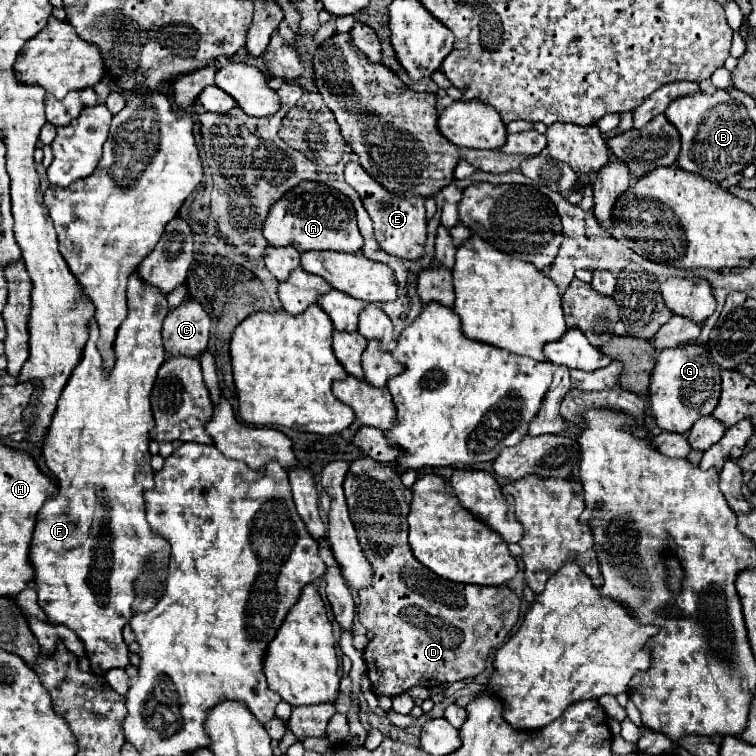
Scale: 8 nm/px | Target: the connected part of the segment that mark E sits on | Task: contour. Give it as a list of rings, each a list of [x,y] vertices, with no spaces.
[[[352,155],[350,163],[344,169],[346,181],[358,191],[370,219],[374,221],[374,235],[380,243],[380,247],[396,257],[402,259],[418,259],[424,255],[424,243],[426,243],[426,211],[424,211],[424,199],[422,197],[400,197],[394,193],[388,193],[372,175],[364,171],[364,167],[358,163],[358,157]]]

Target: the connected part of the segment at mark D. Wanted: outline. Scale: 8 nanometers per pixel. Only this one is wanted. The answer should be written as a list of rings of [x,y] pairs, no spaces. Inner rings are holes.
[[[368,455],[358,457],[356,461],[350,463],[350,469],[346,473],[344,495],[350,511],[386,511],[386,513],[350,513],[350,519],[358,531],[358,539],[364,547],[364,553],[370,559],[376,573],[372,587],[360,593],[360,605],[358,605],[358,621],[368,631],[374,633],[372,641],[364,649],[366,673],[374,693],[394,697],[406,693],[414,685],[434,687],[460,679],[472,679],[478,673],[482,673],[490,649],[500,647],[504,643],[506,635],[510,633],[510,629],[518,619],[520,613],[518,595],[508,585],[480,587],[436,577],[436,573],[432,573],[428,567],[416,561],[414,553],[410,553],[412,549],[408,543],[398,543],[406,541],[408,533],[406,517],[410,511],[412,491],[402,485],[400,475],[398,471],[394,471],[394,467],[380,461],[372,461],[372,457]]]

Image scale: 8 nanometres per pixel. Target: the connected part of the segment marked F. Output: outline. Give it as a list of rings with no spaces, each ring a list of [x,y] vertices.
[[[136,271],[128,277],[128,317],[118,327],[114,341],[116,363],[108,373],[102,363],[102,355],[96,349],[98,327],[96,319],[88,321],[88,341],[84,345],[84,357],[72,371],[60,399],[52,423],[46,431],[42,453],[48,469],[54,473],[60,485],[60,493],[52,497],[38,513],[38,523],[34,531],[30,561],[36,571],[36,591],[38,603],[44,609],[50,623],[68,625],[84,641],[88,659],[92,667],[108,671],[112,667],[128,667],[128,649],[122,639],[122,627],[132,617],[134,601],[134,581],[144,569],[146,561],[154,561],[160,579],[166,577],[168,565],[168,541],[156,535],[148,521],[144,509],[144,491],[154,487],[154,469],[150,467],[150,429],[154,427],[150,391],[156,381],[160,365],[166,361],[162,345],[162,321],[168,313],[166,297],[160,297],[156,289],[148,289]]]

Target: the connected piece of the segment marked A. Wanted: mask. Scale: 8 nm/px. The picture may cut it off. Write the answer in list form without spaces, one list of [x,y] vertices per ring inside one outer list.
[[[302,181],[296,189],[290,189],[270,209],[262,231],[270,245],[274,247],[292,245],[298,251],[330,249],[330,251],[358,253],[364,245],[364,239],[356,225],[356,211],[352,201],[344,193],[314,181]]]

